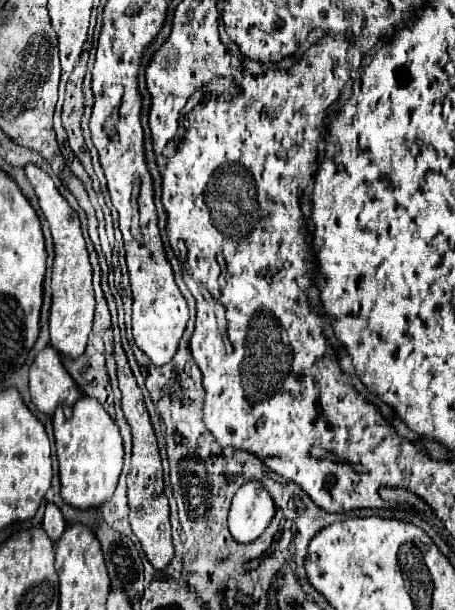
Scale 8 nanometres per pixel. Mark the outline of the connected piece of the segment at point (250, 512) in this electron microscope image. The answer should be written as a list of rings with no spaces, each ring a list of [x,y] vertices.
[[[245,482],[231,500],[229,532],[239,544],[257,540],[275,516],[273,498],[259,482]]]

